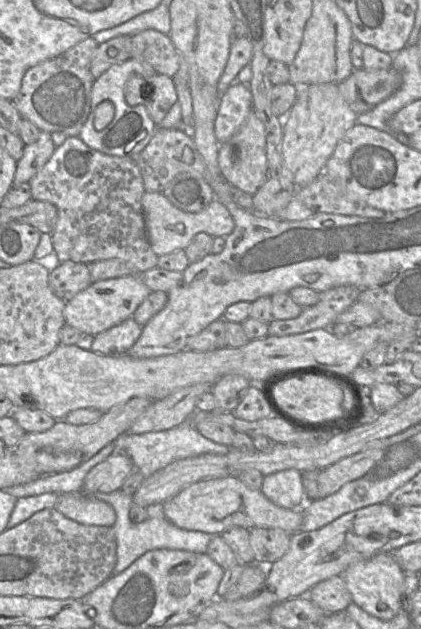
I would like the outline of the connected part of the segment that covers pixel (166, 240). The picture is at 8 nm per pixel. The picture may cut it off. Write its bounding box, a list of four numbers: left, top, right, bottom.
[142,192,235,256]

